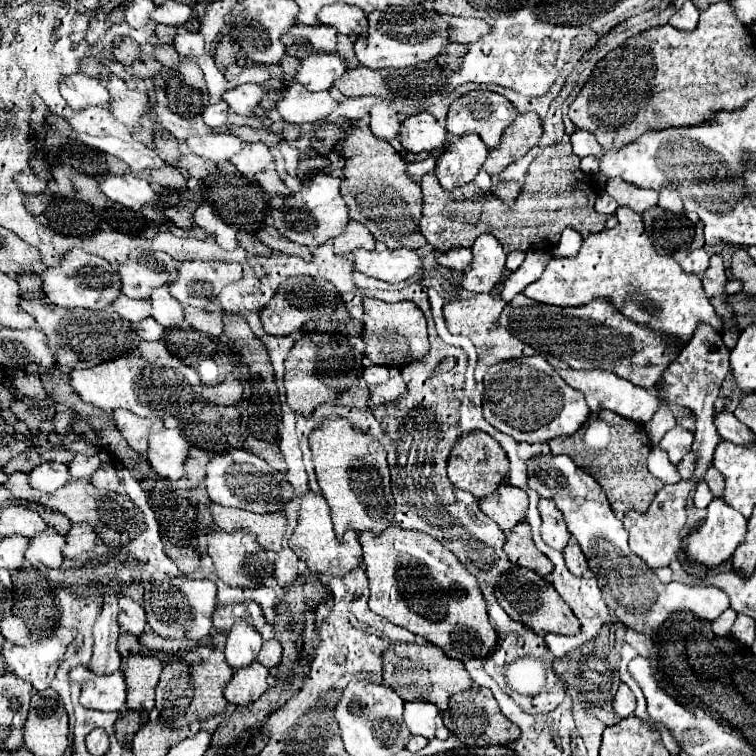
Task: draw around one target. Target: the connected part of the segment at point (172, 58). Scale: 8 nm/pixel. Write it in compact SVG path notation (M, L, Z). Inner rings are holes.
M157 43L157 47L155 47L153 53L155 53L157 61L161 61L161 63L167 65L167 67L175 67L177 61L179 61L179 55L177 55L177 51L173 49L173 45L161 45L161 43Z

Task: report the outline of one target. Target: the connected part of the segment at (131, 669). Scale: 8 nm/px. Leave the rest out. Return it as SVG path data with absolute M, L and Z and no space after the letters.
M129 655L121 663L127 683L127 707L135 711L151 711L155 705L155 687L163 669L161 659L153 655Z

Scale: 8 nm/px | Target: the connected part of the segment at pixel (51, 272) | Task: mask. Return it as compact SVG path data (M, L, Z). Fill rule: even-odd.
M73 247L69 249L63 257L61 257L61 263L57 265L51 265L43 271L41 275L43 279L43 293L45 297L53 303L53 305L59 305L59 307L67 307L67 309L73 309L73 307L83 307L83 309L105 309L109 307L121 293L121 287L119 287L119 273L109 265L109 261L105 261L103 257L99 255L93 255L93 253L87 253L79 247Z

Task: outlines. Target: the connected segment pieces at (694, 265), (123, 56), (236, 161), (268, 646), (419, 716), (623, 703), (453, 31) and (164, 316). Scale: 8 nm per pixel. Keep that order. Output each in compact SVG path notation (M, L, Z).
M701 247L701 249L693 249L691 253L687 253L687 257L683 259L681 267L687 271L687 273L695 273L695 275L703 275L703 271L707 269L707 263L709 263L709 253Z
M123 37L113 45L113 55L119 63L131 65L135 59L139 59L139 45L131 37Z
M243 143L241 151L233 155L231 161L243 175L253 175L265 167L271 167L273 157L263 143Z
M277 639L265 641L259 655L257 655L257 661L263 663L267 669L277 667L281 663L281 643Z
M409 701L403 709L403 721L413 735L435 737L435 725L439 719L439 709L427 701Z
M625 683L619 685L619 691L613 699L613 709L619 717L629 717L635 711L635 695Z
M451 17L449 19L449 41L453 43L475 43L481 39L491 27L483 19L463 19L463 17Z
M167 287L153 289L151 297L151 317L163 325L165 329L187 329L187 323L183 319L183 309L177 303L177 299L171 297Z

